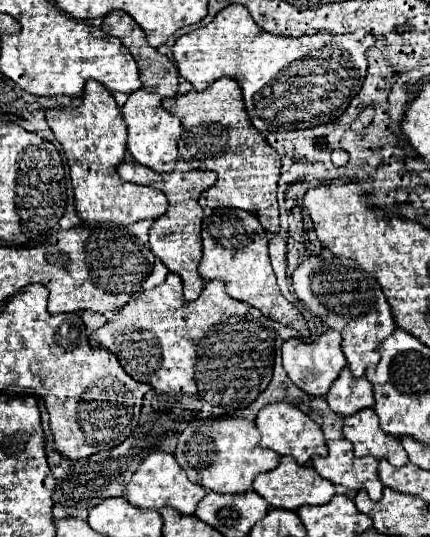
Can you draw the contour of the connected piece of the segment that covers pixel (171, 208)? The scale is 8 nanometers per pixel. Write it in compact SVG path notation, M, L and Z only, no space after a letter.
M120 163L118 173L122 173L124 181L132 181L138 185L150 185L158 191L164 191L168 197L168 211L154 221L150 227L150 247L154 255L176 275L182 277L184 283L184 297L188 301L198 299L198 295L204 289L204 279L198 275L198 263L202 259L201 225L203 222L203 208L198 205L198 197L202 191L206 191L214 181L216 173L212 171L200 171L192 169L188 173L172 171L172 173L154 173L152 169L140 165L140 163Z

